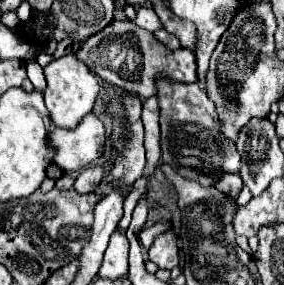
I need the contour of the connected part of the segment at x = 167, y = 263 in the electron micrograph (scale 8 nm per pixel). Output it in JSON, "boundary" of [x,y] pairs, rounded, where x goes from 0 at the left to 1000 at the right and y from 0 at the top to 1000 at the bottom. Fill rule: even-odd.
{"boundary":[[[609,811],[560,825],[532,874],[525,874],[525,916],[539,916],[560,944],[609,944],[630,923],[630,874],[623,874],[623,839]]]}

